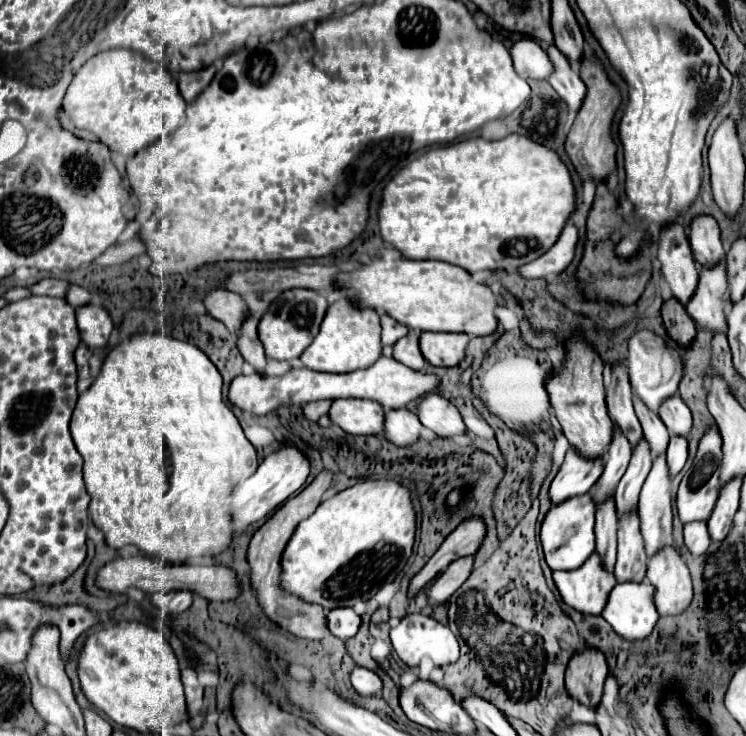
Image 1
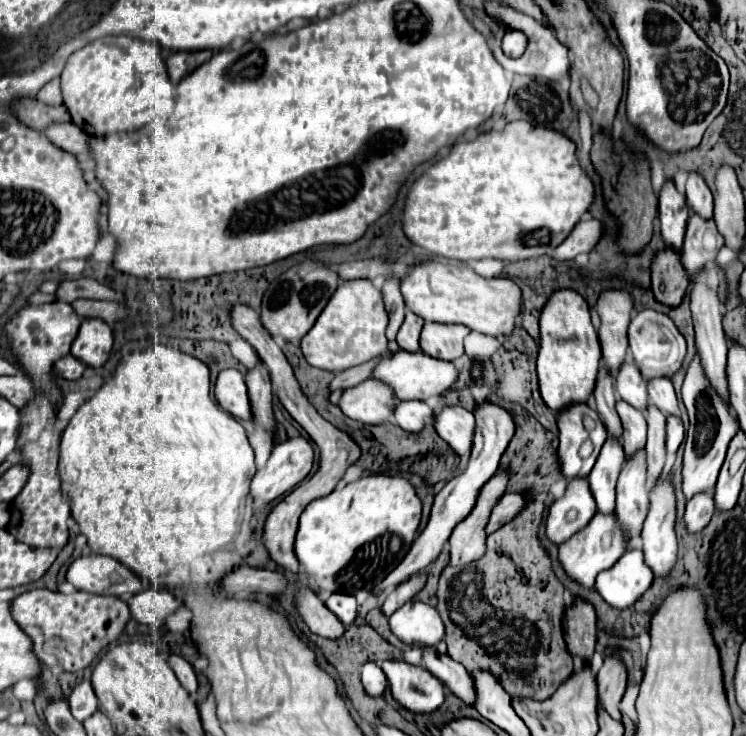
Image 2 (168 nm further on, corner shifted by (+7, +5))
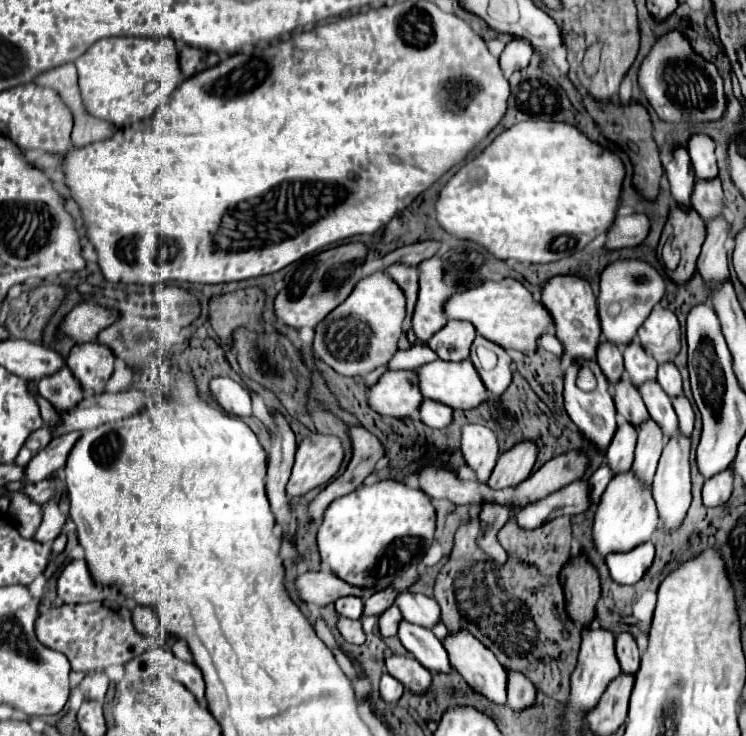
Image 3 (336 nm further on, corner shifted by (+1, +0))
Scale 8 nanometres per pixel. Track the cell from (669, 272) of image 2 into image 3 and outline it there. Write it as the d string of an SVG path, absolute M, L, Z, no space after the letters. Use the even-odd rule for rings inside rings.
M680 206L670 210L658 248L664 246L668 236L674 236L676 238L674 246L680 248L680 264L670 274L670 278L676 284L688 282L696 270L696 260L700 256L700 248L702 248L704 236L706 236L706 228L704 228L700 214L694 208L684 210Z

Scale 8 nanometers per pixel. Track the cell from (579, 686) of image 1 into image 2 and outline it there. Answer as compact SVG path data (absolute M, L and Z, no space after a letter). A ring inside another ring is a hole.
M574 601L564 615L564 641L568 653L576 659L582 659L584 665L590 665L594 647L596 647L596 613L590 603Z

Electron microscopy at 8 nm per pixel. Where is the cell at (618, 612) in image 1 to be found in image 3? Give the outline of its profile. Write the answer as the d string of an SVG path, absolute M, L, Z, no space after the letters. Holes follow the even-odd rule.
M648 540L632 548L630 552L612 552L606 556L606 564L610 568L610 576L618 584L634 584L644 572L652 566L654 560L654 544Z

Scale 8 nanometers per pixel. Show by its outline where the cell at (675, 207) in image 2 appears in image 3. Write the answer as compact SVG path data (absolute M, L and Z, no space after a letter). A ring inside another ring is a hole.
M676 146L672 156L674 156L672 162L666 166L666 176L670 180L672 196L680 206L690 208L690 192L694 188L694 170L692 170L686 146Z

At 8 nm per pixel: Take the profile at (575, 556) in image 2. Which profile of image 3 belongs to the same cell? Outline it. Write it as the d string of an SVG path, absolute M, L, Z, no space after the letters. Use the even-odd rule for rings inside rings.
M632 470L616 474L606 492L600 498L600 504L596 508L594 518L594 544L602 556L608 556L610 552L628 552L630 548L636 548L638 544L652 538L654 530L658 528L658 508L652 498L652 486L644 484L634 476Z

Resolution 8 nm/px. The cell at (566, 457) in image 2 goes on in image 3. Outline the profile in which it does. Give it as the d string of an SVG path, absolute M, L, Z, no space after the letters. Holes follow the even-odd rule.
M586 360L584 364L588 364L592 368L592 372L596 374L598 378L598 388L594 392L582 392L578 386L576 386L576 374L578 374L578 368L580 368L582 362L572 362L564 374L564 406L566 406L566 412L568 416L572 418L572 422L578 426L578 430L588 438L592 440L598 448L606 448L616 432L616 408L614 408L614 400L612 400L612 394L608 392L610 388L610 382L608 378L602 374L602 370L598 368L598 362L596 360ZM594 418L600 418L602 424L594 424Z

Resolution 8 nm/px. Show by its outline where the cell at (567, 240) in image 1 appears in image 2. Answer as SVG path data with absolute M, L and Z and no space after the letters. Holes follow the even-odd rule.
M584 215L576 227L572 229L572 233L568 235L568 239L564 239L564 243L560 243L552 253L550 257L556 259L556 261L570 261L574 259L576 255L580 253L588 253L594 249L594 245L598 243L602 235L602 225L600 221Z

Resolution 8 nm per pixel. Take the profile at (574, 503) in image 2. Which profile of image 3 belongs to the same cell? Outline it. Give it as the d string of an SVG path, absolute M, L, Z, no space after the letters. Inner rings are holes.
M608 464L600 466L600 468L590 476L588 482L590 482L590 490L592 490L592 500L594 500L594 502L600 500L600 496L602 496L602 492L606 490L606 486L608 486L610 480L612 480L612 470L610 470Z

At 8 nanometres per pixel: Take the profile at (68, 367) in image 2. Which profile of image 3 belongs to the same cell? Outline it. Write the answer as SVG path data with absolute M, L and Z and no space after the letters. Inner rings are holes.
M64 366L54 376L46 376L38 382L38 392L46 398L58 412L70 412L82 398L84 392L72 372Z

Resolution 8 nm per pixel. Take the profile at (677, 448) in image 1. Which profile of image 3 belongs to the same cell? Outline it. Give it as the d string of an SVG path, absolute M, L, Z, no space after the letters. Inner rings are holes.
M676 396L672 400L672 404L674 404L674 410L676 410L678 420L680 420L680 432L690 436L692 428L694 428L694 410L692 410L688 398L686 396Z

